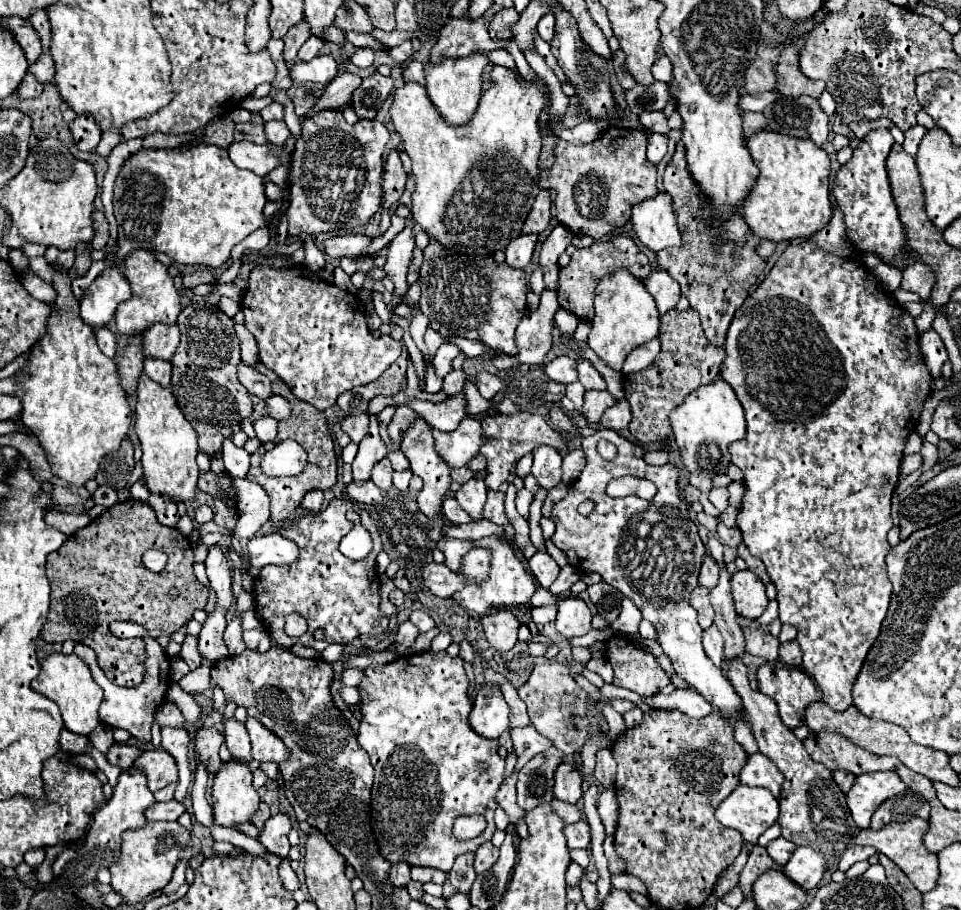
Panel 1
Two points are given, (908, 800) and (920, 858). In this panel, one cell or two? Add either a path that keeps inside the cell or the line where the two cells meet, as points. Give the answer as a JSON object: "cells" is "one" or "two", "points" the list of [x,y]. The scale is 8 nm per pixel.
{"cells":"two","points":[[870,828],[872,830],[881,830],[885,825],[905,822],[915,817],[928,820]]}

